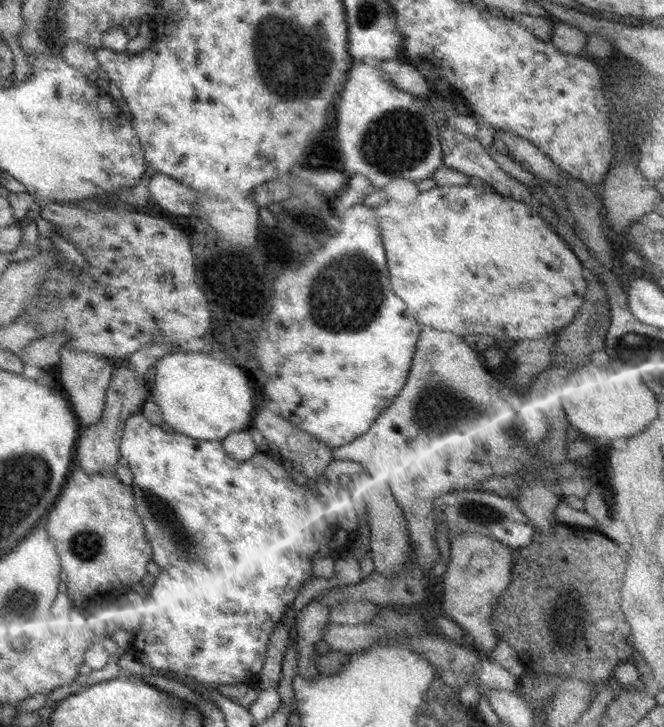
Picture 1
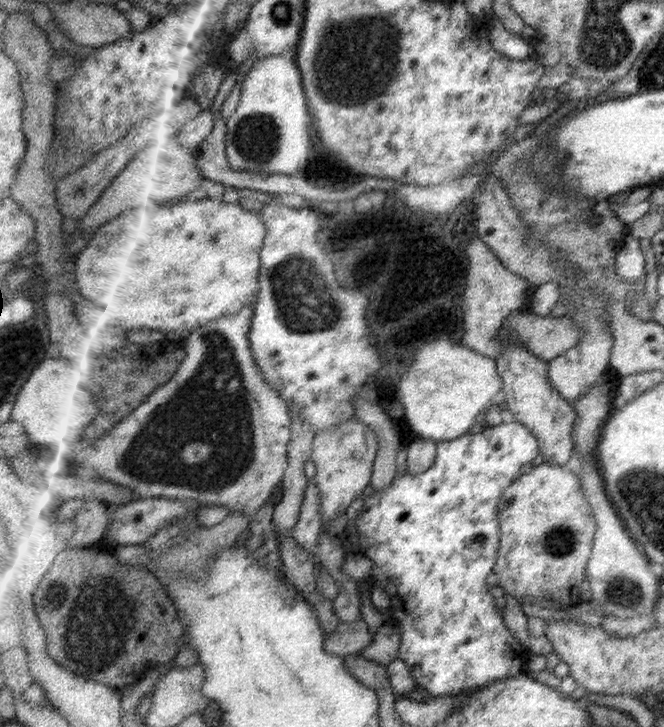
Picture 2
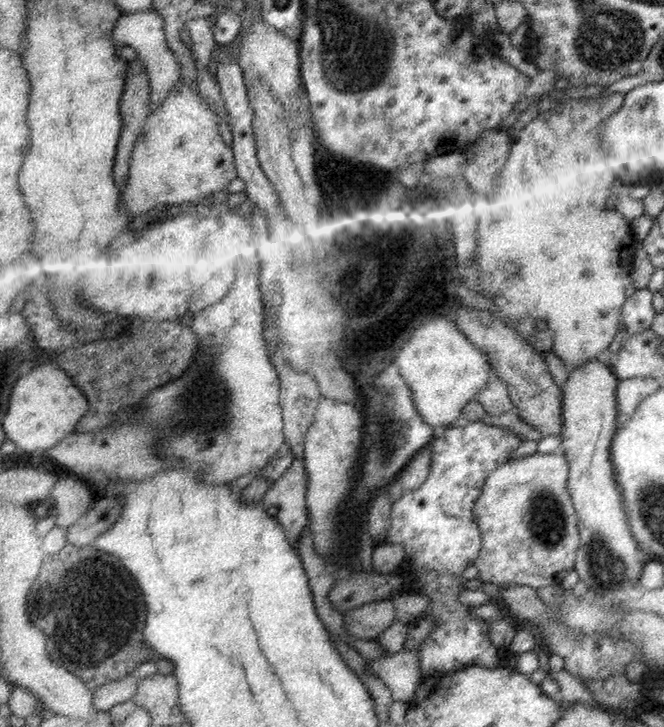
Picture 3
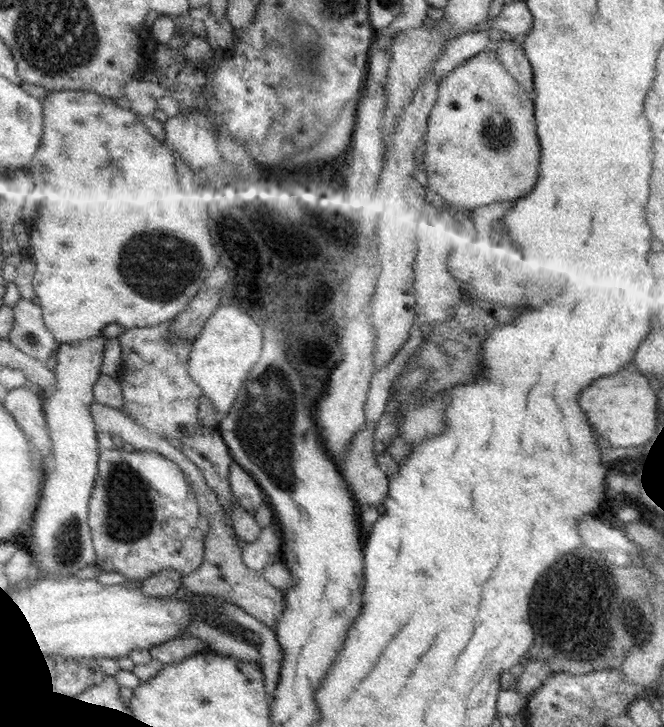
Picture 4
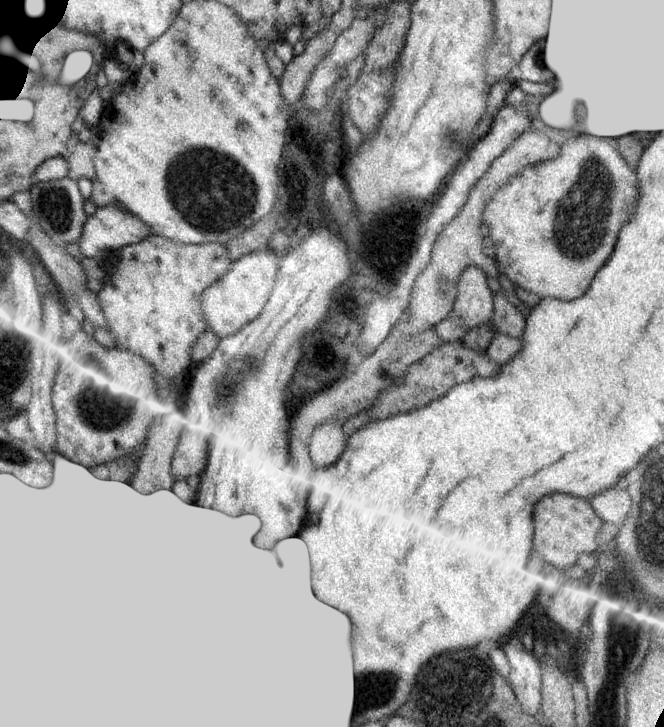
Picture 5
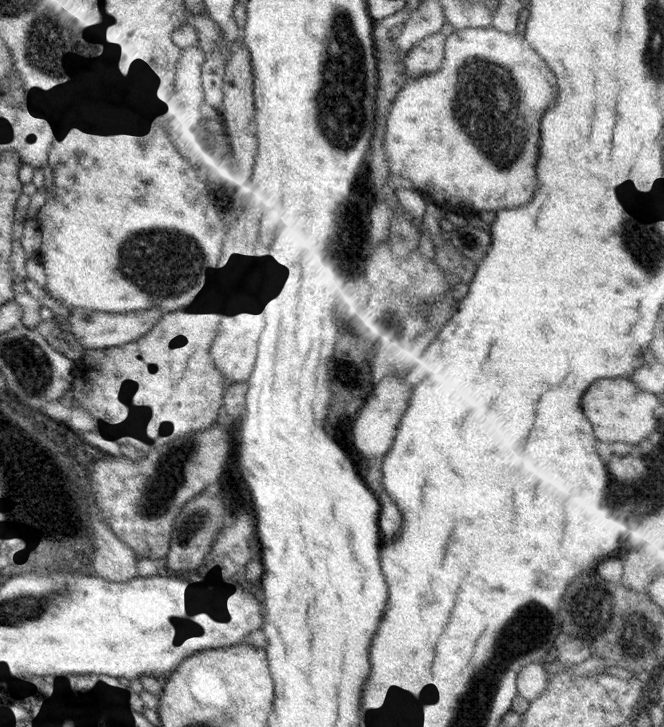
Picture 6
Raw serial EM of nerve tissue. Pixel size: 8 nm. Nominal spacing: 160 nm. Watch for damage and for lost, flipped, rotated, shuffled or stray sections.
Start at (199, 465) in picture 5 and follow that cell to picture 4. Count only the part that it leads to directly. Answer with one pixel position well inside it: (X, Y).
(249, 497)

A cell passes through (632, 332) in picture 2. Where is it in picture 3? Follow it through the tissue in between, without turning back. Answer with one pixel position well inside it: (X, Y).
(640, 357)

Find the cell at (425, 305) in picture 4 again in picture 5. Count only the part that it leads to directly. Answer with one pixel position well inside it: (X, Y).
(474, 304)

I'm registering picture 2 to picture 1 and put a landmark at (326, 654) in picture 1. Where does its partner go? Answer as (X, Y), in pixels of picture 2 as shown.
(340, 662)

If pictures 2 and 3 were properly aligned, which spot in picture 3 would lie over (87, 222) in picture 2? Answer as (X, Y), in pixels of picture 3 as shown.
(91, 227)

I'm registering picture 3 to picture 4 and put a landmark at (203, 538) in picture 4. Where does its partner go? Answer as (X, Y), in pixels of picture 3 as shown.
(460, 538)

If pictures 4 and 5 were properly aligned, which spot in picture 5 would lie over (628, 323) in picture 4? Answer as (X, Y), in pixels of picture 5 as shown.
(604, 451)

